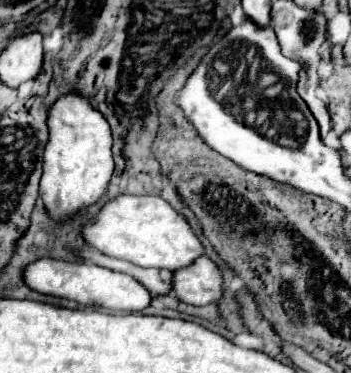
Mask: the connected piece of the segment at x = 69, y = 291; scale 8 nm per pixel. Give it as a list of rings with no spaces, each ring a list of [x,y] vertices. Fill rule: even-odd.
[[[37,259],[23,267],[23,279],[33,291],[43,295],[63,297],[77,301],[85,307],[101,307],[111,311],[143,311],[151,303],[149,291],[137,283],[131,275],[117,273],[93,263],[73,263],[73,261],[57,261],[57,259]]]

